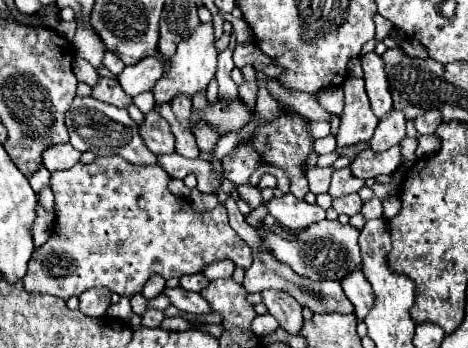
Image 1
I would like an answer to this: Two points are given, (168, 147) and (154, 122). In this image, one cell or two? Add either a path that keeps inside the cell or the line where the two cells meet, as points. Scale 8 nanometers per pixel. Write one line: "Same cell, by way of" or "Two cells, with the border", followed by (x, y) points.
Same cell, by way of (165, 131)

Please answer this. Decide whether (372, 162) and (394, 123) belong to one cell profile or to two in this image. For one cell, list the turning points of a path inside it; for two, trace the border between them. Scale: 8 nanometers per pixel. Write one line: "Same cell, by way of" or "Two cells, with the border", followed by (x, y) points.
Two cells, with the border (369, 148), (372, 151), (375, 151), (376, 153), (381, 153), (387, 151), (388, 149), (394, 148), (396, 145), (400, 145)

